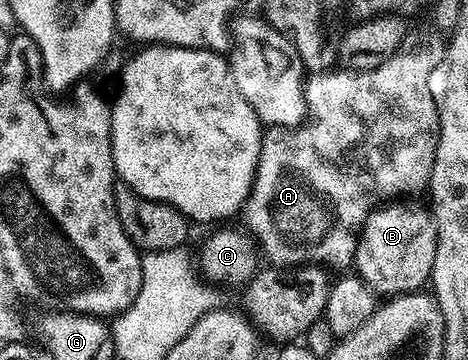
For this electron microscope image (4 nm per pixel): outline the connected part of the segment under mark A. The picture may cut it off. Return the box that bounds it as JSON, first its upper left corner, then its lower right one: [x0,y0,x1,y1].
[242,26,446,272]

